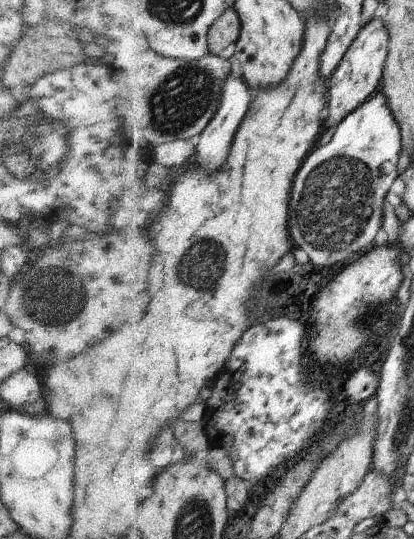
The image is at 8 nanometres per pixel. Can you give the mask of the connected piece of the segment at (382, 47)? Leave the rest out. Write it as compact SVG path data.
M381 18L371 20L366 27L359 34L359 37L353 43L353 47L349 49L349 53L345 55L345 59L339 65L339 69L335 72L335 75L328 81L330 85L330 104L329 104L329 117L327 118L327 125L325 128L339 127L341 123L345 121L354 111L357 111L365 102L370 98L373 98L379 91L377 85L381 81L381 75L383 73L383 65L385 65L385 57L388 57L387 49L389 47L389 32L385 27Z

